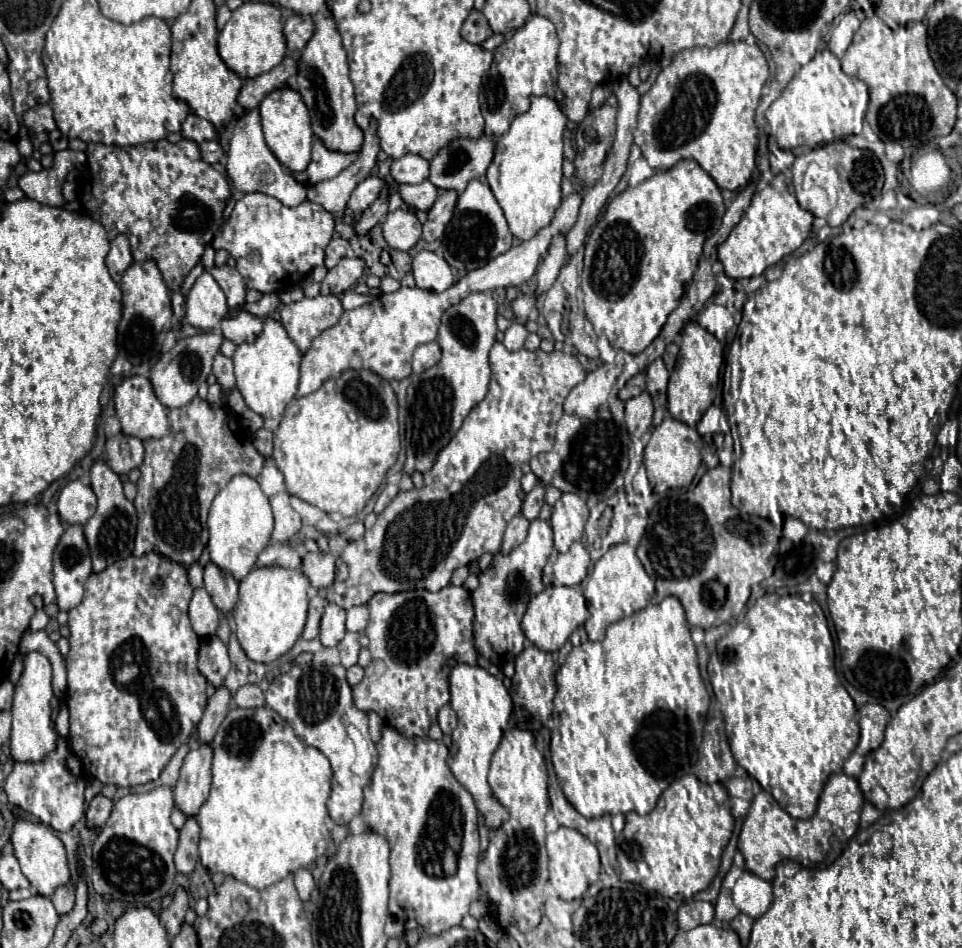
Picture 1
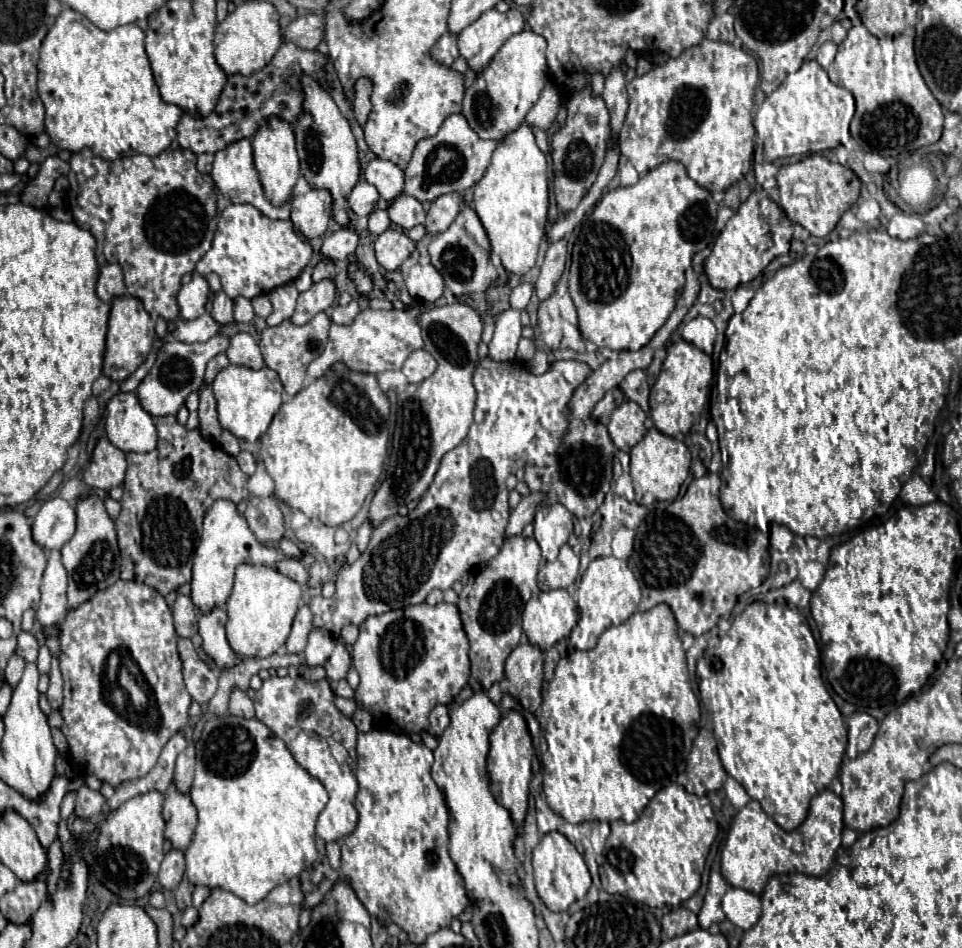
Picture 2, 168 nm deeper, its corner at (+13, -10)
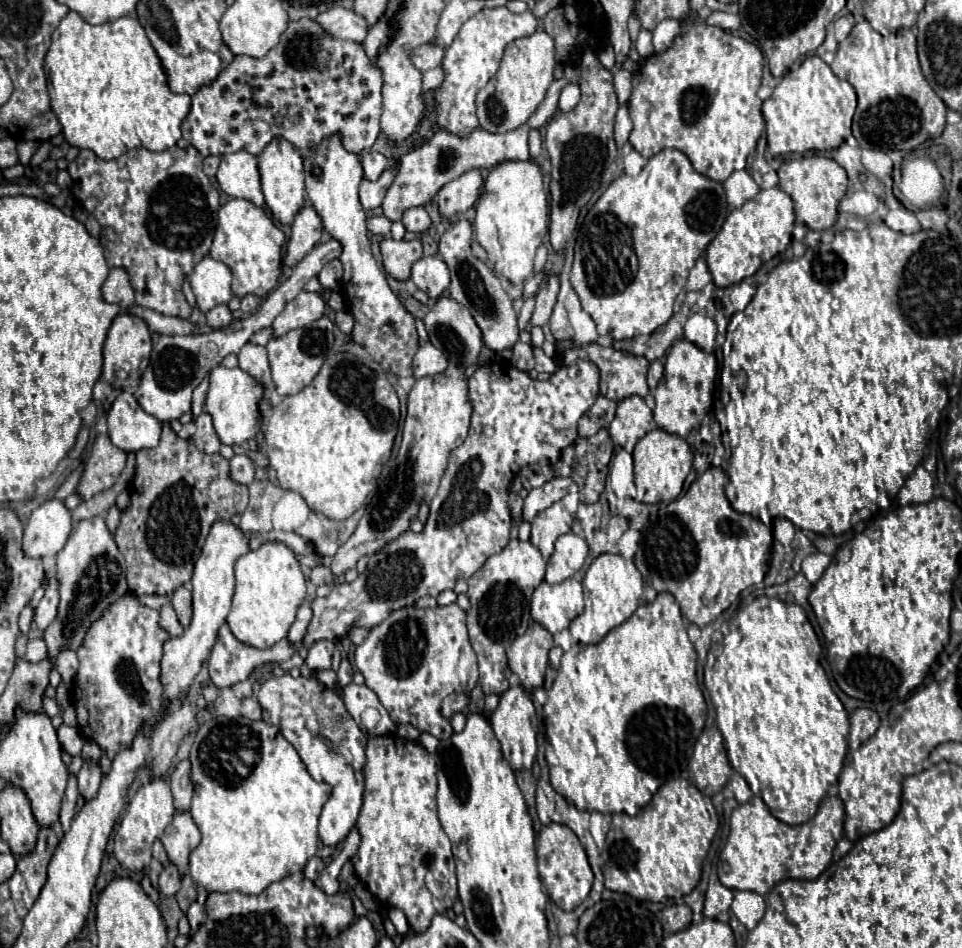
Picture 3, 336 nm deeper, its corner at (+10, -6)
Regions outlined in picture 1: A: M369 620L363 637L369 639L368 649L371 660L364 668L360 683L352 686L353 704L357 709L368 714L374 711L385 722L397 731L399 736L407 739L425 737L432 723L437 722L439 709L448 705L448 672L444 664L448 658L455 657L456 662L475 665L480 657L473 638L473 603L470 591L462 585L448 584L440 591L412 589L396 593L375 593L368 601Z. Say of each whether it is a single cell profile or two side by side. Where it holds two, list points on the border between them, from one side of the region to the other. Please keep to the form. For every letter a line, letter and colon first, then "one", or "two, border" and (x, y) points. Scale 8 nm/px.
A: one

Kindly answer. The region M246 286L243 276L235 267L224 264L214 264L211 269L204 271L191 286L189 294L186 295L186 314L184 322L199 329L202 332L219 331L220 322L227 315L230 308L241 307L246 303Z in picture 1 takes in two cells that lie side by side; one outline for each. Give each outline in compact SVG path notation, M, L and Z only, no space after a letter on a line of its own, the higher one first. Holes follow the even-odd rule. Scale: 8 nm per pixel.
M214 264L211 269L208 269L208 273L213 276L213 279L223 290L227 305L230 308L244 306L244 303L246 303L246 286L243 276L235 267L229 267L227 264L221 266Z
M208 270L198 277L185 298L185 323L202 332L219 331L220 322L230 307L223 290Z

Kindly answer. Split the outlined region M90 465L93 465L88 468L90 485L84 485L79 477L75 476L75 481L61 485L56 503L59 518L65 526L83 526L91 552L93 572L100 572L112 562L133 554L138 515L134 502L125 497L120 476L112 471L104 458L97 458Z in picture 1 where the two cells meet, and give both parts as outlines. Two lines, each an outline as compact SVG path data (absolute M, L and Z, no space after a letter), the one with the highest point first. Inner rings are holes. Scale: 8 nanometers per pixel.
M97 458L90 465L93 465L88 468L90 487L97 496L97 506L94 515L87 520L83 529L91 552L93 572L100 572L112 562L133 554L138 515L134 502L128 501L125 497L120 476L112 471L104 458Z
M78 476L74 479L67 485L61 485L56 497L58 514L65 526L84 526L95 513L97 496L90 485L84 485Z

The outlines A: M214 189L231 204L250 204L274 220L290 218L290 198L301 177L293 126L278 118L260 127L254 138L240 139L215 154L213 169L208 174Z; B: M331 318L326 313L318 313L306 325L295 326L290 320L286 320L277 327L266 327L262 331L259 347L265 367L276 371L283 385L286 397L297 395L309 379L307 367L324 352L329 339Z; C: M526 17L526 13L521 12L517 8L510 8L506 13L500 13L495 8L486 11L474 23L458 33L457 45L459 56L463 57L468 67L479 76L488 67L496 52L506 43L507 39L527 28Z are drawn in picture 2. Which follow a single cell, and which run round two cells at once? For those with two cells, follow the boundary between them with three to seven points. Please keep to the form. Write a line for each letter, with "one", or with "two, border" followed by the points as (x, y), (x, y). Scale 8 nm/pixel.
A: two, border (251, 140), (253, 166), (259, 176), (263, 195), (276, 206), (284, 202), (288, 203)
B: one
C: one

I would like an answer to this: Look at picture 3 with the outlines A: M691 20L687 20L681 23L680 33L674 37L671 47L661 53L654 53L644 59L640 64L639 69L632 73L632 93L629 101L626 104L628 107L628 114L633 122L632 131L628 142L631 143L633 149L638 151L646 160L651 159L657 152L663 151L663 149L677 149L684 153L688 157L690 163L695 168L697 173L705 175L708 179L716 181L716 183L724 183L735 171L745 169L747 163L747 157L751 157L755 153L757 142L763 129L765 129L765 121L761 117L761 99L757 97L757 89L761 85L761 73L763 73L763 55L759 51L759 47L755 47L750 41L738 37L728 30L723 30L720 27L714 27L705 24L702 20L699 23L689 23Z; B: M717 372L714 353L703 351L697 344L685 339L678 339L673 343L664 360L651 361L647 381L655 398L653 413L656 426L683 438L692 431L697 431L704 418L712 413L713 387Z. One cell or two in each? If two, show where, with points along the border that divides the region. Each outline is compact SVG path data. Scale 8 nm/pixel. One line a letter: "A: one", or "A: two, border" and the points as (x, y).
A: one
B: two, border (664, 360), (662, 374), (653, 392)

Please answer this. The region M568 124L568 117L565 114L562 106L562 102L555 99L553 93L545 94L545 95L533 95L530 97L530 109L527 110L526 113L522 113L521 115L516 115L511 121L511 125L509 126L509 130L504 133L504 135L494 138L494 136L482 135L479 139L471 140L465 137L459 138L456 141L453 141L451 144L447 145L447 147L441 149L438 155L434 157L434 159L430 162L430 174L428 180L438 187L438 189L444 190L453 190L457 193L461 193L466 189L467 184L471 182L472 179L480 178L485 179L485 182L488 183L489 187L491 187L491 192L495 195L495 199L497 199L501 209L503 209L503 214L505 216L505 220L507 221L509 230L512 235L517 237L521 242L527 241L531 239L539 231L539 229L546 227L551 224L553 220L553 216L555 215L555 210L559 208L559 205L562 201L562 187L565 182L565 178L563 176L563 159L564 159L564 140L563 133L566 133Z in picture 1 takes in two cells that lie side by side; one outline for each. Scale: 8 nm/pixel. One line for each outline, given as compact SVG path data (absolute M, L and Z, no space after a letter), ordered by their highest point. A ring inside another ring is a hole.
M553 93L530 97L530 109L516 115L509 130L494 140L494 155L485 182L495 195L509 230L521 242L551 224L562 201L564 140L568 117Z
M482 135L479 139L471 140L465 137L453 141L441 149L438 155L430 162L428 180L438 189L453 190L461 193L472 179L483 179L486 176L488 165L494 155L494 136Z

